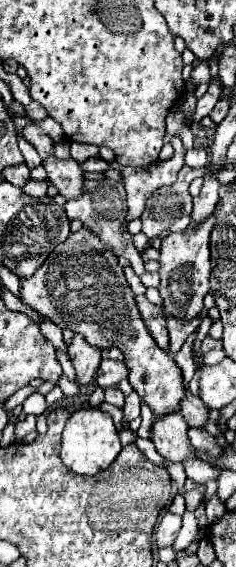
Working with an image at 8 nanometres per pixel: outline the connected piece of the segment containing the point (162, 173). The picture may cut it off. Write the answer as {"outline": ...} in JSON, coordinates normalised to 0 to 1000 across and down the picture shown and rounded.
{"outline":[[[729,240],[737,247],[737,275],[720,282],[636,289],[619,296],[568,296],[568,293],[508,293],[508,310],[525,317],[534,332],[534,356],[542,356],[542,377],[534,392],[593,384],[619,363],[619,353],[678,332],[720,328],[746,321],[763,296],[780,293],[780,257],[754,240]]]}

